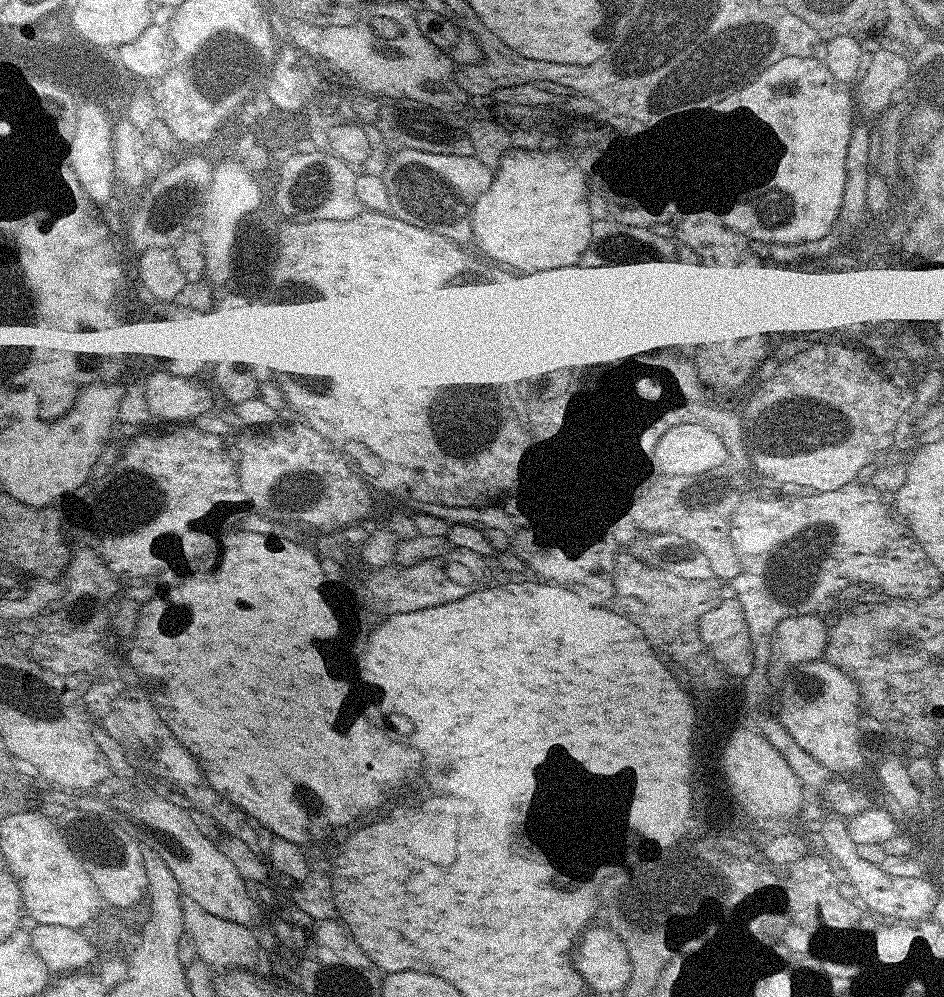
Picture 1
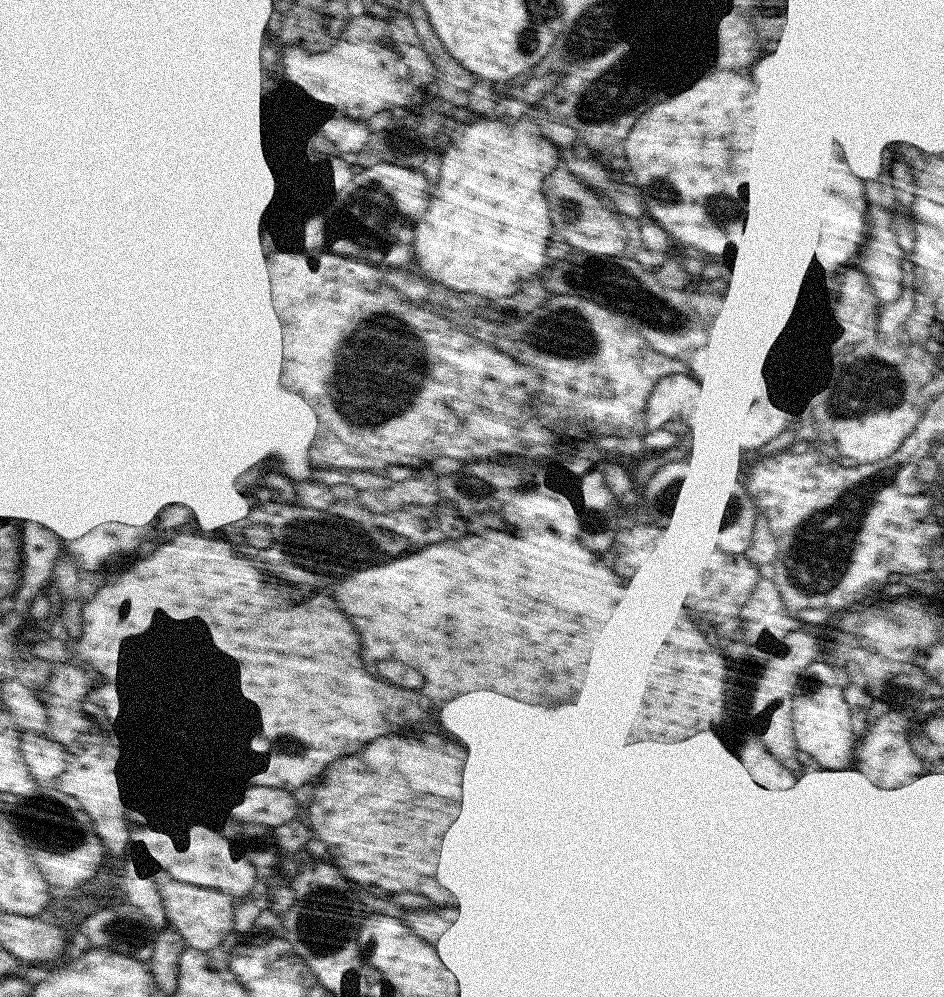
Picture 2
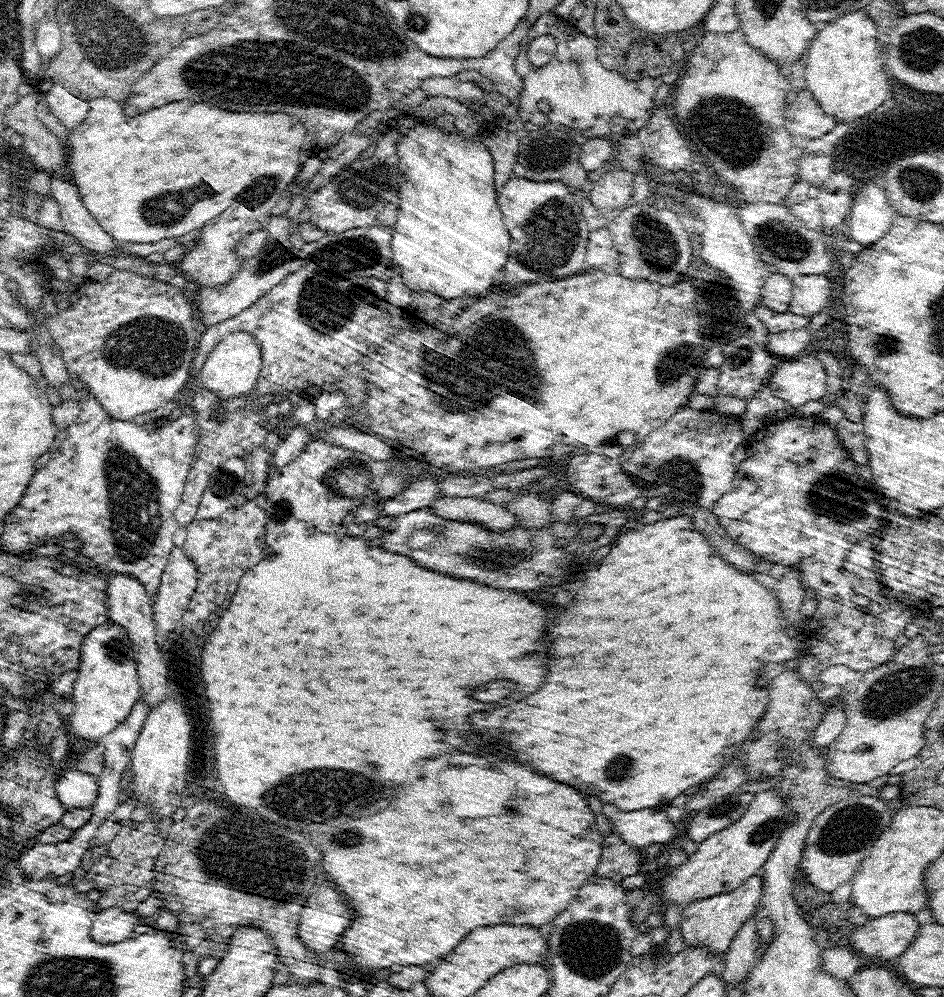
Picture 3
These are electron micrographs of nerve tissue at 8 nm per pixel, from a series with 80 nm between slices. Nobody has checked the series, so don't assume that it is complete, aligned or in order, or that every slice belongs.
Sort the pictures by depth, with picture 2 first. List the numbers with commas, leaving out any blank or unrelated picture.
2, 3, 1

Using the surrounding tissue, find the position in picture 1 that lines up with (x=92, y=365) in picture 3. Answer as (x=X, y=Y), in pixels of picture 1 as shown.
(x=861, y=441)

